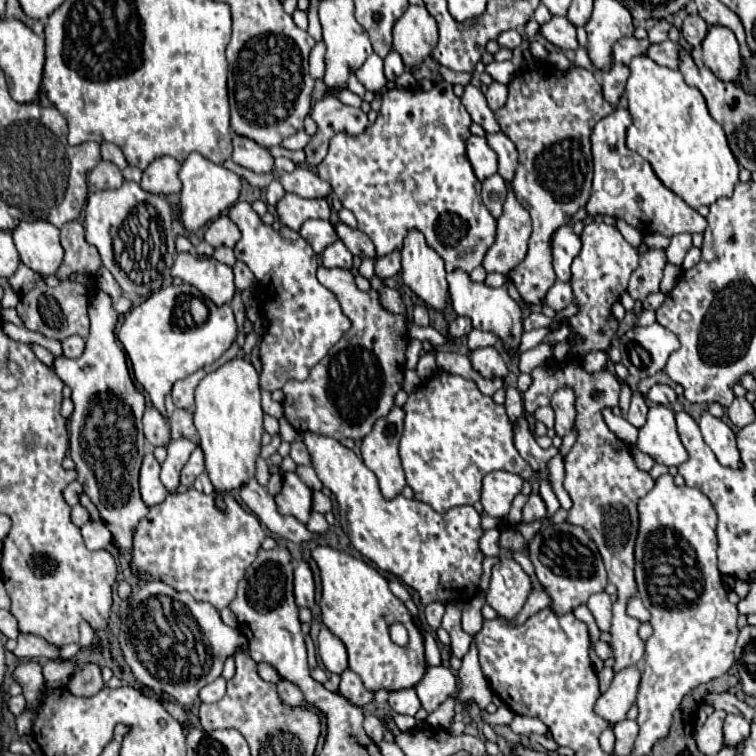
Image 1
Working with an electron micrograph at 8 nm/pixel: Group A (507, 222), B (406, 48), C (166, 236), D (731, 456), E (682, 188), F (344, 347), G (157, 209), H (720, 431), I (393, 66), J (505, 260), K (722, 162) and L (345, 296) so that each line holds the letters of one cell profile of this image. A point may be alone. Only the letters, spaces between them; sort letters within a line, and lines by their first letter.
A J
B
C G
D H
E K
F L
I

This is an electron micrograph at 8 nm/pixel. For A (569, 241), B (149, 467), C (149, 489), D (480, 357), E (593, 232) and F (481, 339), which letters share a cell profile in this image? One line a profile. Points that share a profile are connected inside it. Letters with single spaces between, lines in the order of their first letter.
A
B C
D
E
F

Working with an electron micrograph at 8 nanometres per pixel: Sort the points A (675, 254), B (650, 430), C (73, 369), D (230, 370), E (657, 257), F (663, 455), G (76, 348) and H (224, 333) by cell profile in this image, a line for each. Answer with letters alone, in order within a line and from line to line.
A
B F
C
D
E
G
H

